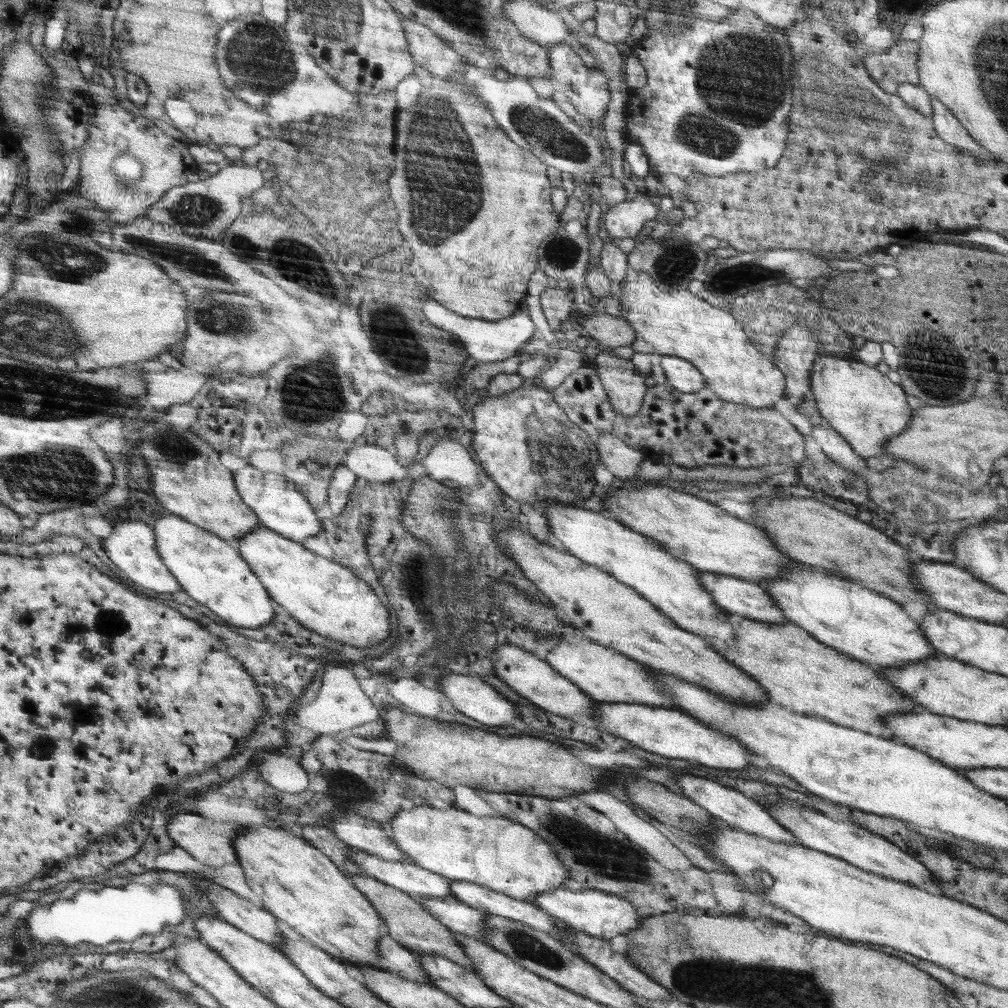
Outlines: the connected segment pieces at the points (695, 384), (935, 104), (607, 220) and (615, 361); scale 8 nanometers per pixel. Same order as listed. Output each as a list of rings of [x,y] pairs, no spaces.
[[[662,355],[660,364],[666,381],[676,390],[688,394],[707,386],[703,374],[689,360],[674,355]]]
[[[930,95],[935,124],[935,132],[945,143],[952,143],[959,149],[964,150],[970,155],[976,157],[978,161],[996,161],[994,153],[980,146],[968,132],[962,127],[962,124],[951,114],[950,109],[940,102],[938,97]]]
[[[632,192],[628,200],[611,206],[604,216],[604,230],[611,238],[635,239],[648,220],[653,220],[658,209],[650,197]]]
[[[609,349],[598,353],[594,362],[597,375],[601,380],[608,400],[610,400],[610,404],[612,404],[612,408],[624,417],[634,416],[634,414],[638,412],[640,404],[642,404],[642,398],[647,394],[644,378],[636,374],[636,366],[630,362],[630,359],[624,360],[624,358],[618,358],[618,356],[612,354]]]

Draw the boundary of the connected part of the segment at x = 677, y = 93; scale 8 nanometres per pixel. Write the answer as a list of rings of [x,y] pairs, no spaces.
[[[740,8],[736,9],[731,16],[719,22],[708,22],[708,20],[702,19],[700,22],[696,22],[696,26],[690,26],[688,30],[684,30],[676,36],[658,31],[635,40],[632,50],[637,60],[646,68],[646,84],[640,89],[630,90],[630,100],[625,110],[625,124],[630,144],[640,145],[647,156],[649,174],[654,176],[676,174],[681,179],[687,180],[696,171],[700,171],[704,175],[719,177],[737,172],[758,172],[778,164],[780,157],[783,156],[784,150],[787,148],[788,120],[784,120],[784,118],[788,118],[788,114],[791,114],[790,104],[792,104],[794,85],[794,74],[792,74],[792,68],[790,68],[790,66],[793,66],[793,54],[784,32],[784,28],[762,22],[754,12]]]

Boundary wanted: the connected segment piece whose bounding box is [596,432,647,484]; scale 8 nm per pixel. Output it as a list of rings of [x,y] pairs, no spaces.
[[[602,432],[597,437],[597,444],[600,451],[600,461],[605,464],[610,473],[626,484],[637,475],[640,463],[647,459],[643,451],[628,446],[620,438],[616,438],[610,432]]]

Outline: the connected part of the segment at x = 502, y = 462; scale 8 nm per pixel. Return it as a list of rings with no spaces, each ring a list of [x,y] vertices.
[[[536,384],[532,386],[522,386],[516,390],[512,390],[512,392],[508,392],[508,394],[504,394],[504,396],[498,396],[498,398],[494,398],[494,396],[484,397],[482,402],[472,408],[472,412],[475,429],[471,432],[471,446],[476,462],[480,465],[480,468],[487,473],[487,476],[500,488],[500,491],[509,498],[526,504],[536,504],[544,500],[560,500],[560,502],[556,502],[556,504],[566,504],[568,507],[575,507],[580,506],[580,504],[570,502],[570,500],[586,500],[586,498],[590,496],[590,492],[592,492],[592,488],[594,488],[594,478],[592,478],[592,474],[594,474],[594,466],[596,466],[596,462],[598,462],[596,446],[592,444],[592,440],[588,440],[586,431],[580,429],[572,421],[566,420],[567,412],[564,411],[562,407],[558,406],[558,403],[554,402],[554,395],[550,390]]]

